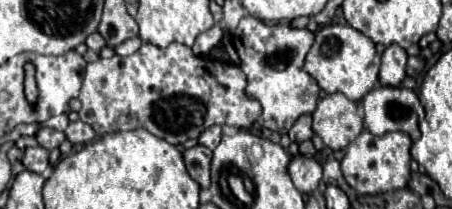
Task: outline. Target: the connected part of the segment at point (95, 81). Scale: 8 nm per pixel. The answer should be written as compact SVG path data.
M172 42L168 48L158 48L152 44L142 44L136 54L130 56L112 56L90 62L84 72L84 84L80 90L80 120L90 124L98 136L120 132L120 130L136 130L144 128L154 136L166 140L168 144L184 144L190 138L198 138L206 128L218 126L234 126L248 128L260 116L260 104L256 100L246 98L246 76L236 64L228 64L222 60L198 58L188 46Z

